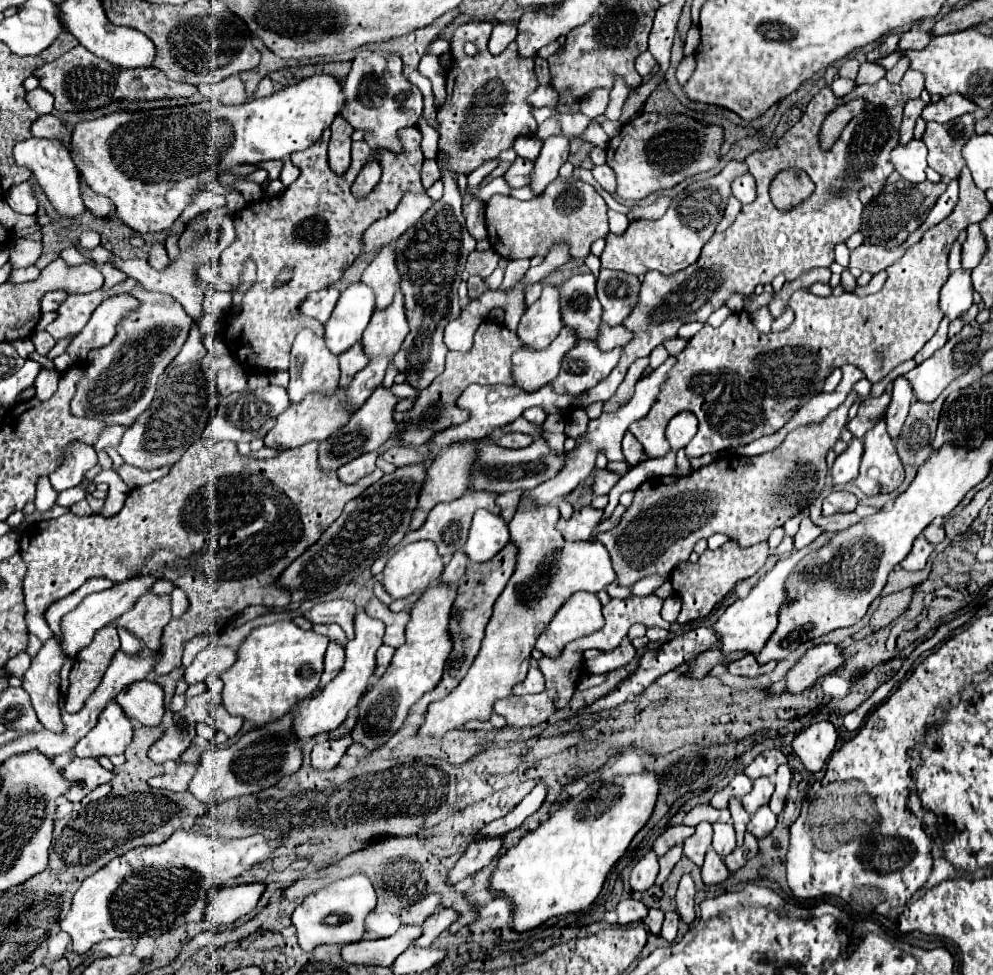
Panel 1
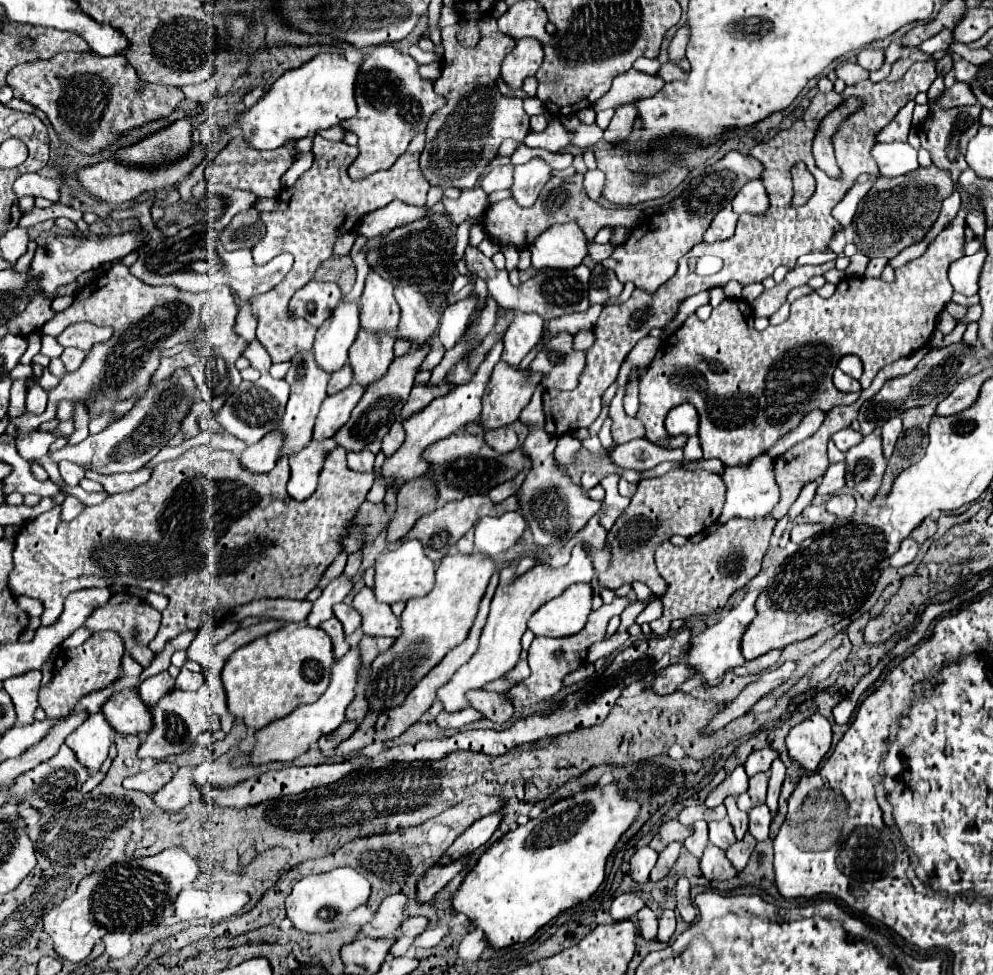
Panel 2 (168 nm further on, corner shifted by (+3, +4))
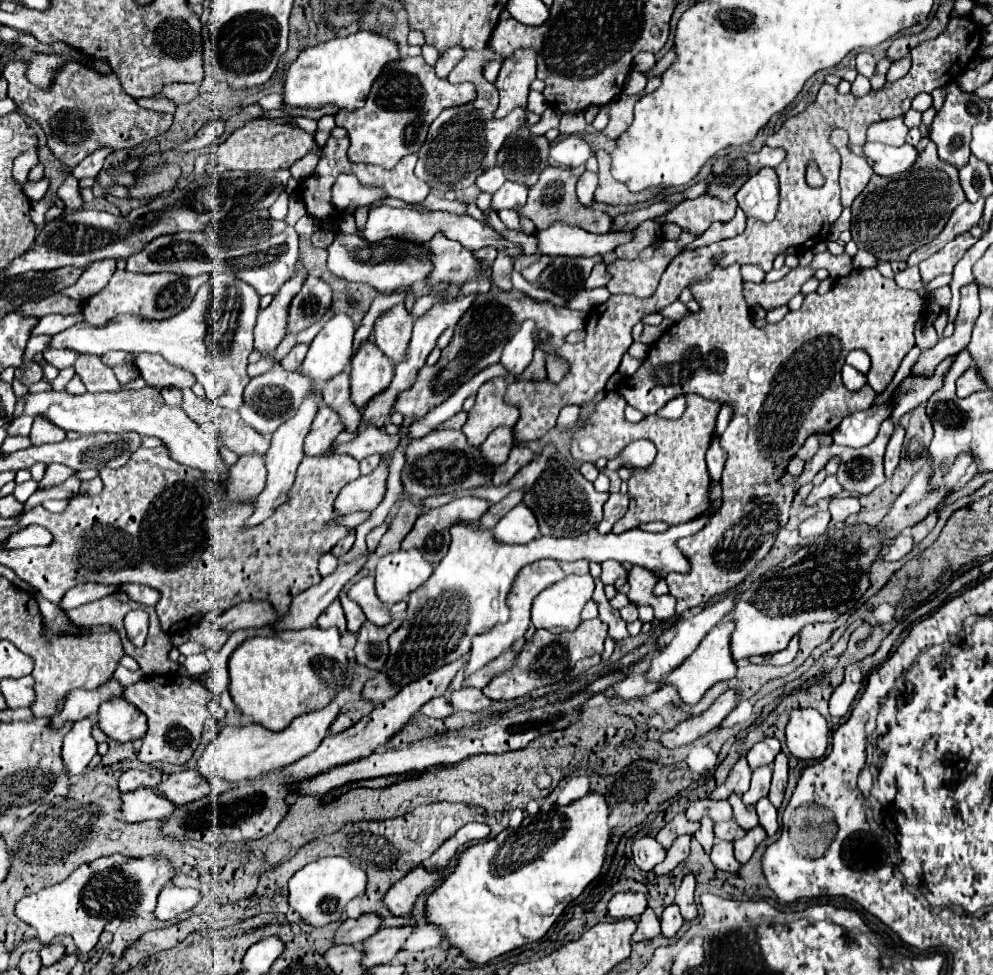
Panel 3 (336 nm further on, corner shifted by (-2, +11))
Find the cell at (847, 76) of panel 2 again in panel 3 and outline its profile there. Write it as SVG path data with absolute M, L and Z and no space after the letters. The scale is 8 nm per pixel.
M858 74L856 80L852 82L852 94L854 94L854 96L864 96L864 94L868 94L868 92L870 92L870 80Z

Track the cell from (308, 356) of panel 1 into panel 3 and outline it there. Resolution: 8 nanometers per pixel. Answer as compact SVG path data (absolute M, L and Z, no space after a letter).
M316 382L316 392L306 398L306 402L300 406L300 410L296 412L294 418L286 420L284 424L280 424L280 428L272 434L272 444L266 452L266 470L268 470L268 478L266 478L266 488L260 492L260 496L254 500L254 514L248 518L248 522L244 522L244 528L254 528L258 524L262 524L266 518L272 516L272 512L286 502L288 498L288 492L292 488L292 482L294 482L294 474L296 474L296 468L300 464L300 460L304 458L304 438L310 430L310 424L312 424L312 418L316 416L316 410L318 410L318 404L320 404L320 382Z

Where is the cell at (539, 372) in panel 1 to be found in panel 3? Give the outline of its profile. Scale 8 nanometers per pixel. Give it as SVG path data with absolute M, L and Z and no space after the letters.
M494 378L480 386L474 408L468 412L468 420L462 426L470 446L480 446L488 434L500 426L512 428L516 424L518 410L504 402L506 388L508 382L504 378Z

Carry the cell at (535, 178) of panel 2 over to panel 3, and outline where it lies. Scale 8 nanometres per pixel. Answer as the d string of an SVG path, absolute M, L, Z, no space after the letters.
M506 182L494 196L492 196L492 210L498 212L502 208L518 208L518 206L524 206L526 204L526 194L528 194L528 188L526 186L520 186L516 182Z

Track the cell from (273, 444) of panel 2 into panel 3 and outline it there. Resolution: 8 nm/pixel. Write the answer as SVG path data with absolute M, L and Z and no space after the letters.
M244 454L234 466L228 468L226 498L234 504L254 500L264 490L266 470L262 454Z

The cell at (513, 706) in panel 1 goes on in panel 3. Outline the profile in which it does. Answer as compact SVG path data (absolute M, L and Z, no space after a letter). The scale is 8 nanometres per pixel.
M460 688L454 690L452 696L448 696L448 702L456 708L456 710L468 710L468 712L482 712L482 710L490 710L492 700L484 698L482 690L478 688Z

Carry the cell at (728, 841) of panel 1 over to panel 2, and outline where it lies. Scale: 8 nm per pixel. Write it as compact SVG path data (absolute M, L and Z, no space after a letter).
M723 819L723 821L711 821L709 823L709 841L713 845L717 845L719 849L731 847L737 841L735 835L733 835L731 823L727 819Z

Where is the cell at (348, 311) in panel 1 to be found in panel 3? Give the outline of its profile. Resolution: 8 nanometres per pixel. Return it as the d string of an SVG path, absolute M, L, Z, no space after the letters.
M336 314L312 340L308 354L298 368L310 380L330 380L340 374L352 358L354 324L348 314Z

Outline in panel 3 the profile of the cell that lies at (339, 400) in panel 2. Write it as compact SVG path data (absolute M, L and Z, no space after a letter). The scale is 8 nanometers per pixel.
M320 404L320 410L312 422L312 428L304 440L304 454L306 456L324 456L326 450L332 446L334 438L342 432L340 418L336 412L328 410L328 406Z

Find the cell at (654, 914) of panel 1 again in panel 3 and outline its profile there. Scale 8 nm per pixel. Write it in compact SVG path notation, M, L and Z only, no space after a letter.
M646 908L646 912L638 920L638 930L634 932L634 940L640 942L640 940L656 938L656 936L660 936L660 922L656 914L650 908Z

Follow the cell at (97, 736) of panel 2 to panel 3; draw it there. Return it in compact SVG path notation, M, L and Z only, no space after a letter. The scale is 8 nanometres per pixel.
M88 718L78 720L72 724L70 732L64 736L62 742L62 760L66 764L66 772L70 776L82 774L82 770L88 766L92 756L96 754L96 740L90 736L92 724Z

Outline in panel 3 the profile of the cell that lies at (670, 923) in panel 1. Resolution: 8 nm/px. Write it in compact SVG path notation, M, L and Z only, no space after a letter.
M670 904L670 906L664 910L664 914L662 914L662 918L660 918L660 924L662 924L662 934L664 934L664 936L668 936L668 938L676 936L678 930L682 928L682 924L684 924L684 918L682 918L682 914L680 914L680 908L678 908L676 904Z

